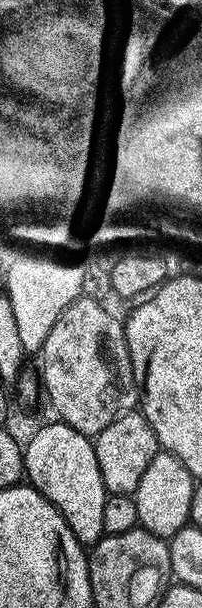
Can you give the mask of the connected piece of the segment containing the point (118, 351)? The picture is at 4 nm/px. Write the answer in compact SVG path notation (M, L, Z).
M81 297L57 317L57 325L49 329L49 337L45 337L45 345L41 352L43 358L43 373L41 372L41 387L51 398L60 420L69 424L88 437L94 437L105 429L118 415L124 415L136 410L141 403L141 389L135 383L133 365L129 357L127 344L127 329L122 318L118 319L111 311L106 311L95 299Z

